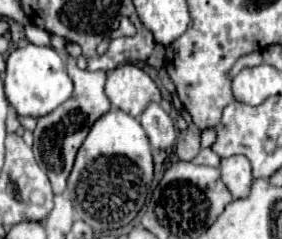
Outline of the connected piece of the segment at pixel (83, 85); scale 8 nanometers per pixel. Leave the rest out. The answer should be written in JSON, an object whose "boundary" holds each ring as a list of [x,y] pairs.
{"boundary":[[[73,58],[67,60],[67,70],[69,70],[69,76],[75,84],[73,96],[67,102],[63,102],[57,110],[53,110],[51,114],[41,116],[37,120],[35,130],[33,130],[33,136],[35,136],[33,154],[35,154],[35,160],[41,166],[41,170],[49,176],[51,186],[53,186],[53,194],[65,192],[67,178],[69,178],[69,172],[73,168],[73,160],[75,160],[79,146],[83,144],[83,140],[85,140],[87,132],[91,130],[91,126],[95,124],[95,120],[99,120],[109,110],[109,98],[103,92],[105,72],[81,70]]]}

